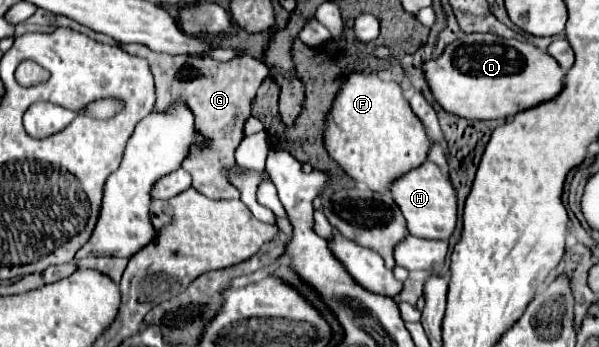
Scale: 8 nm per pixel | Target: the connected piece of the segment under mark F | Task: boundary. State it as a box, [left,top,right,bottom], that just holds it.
[323,70,431,190]

